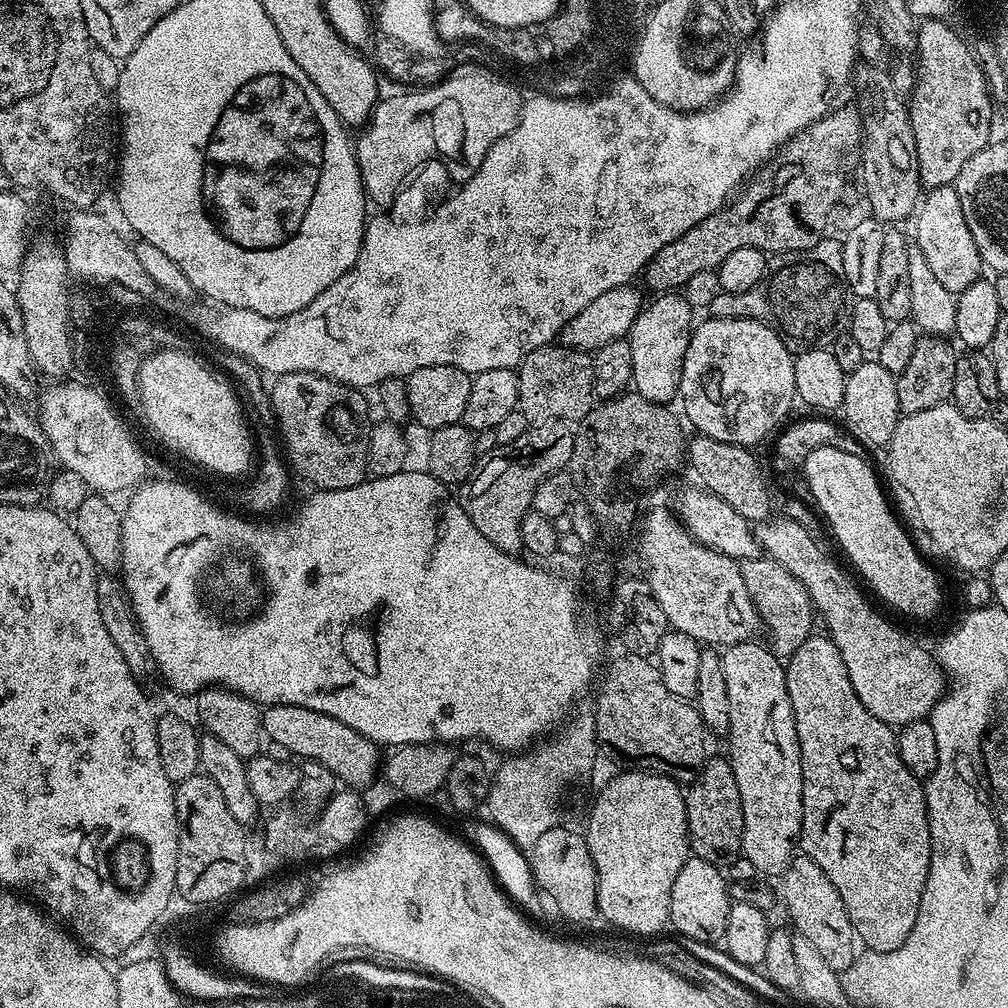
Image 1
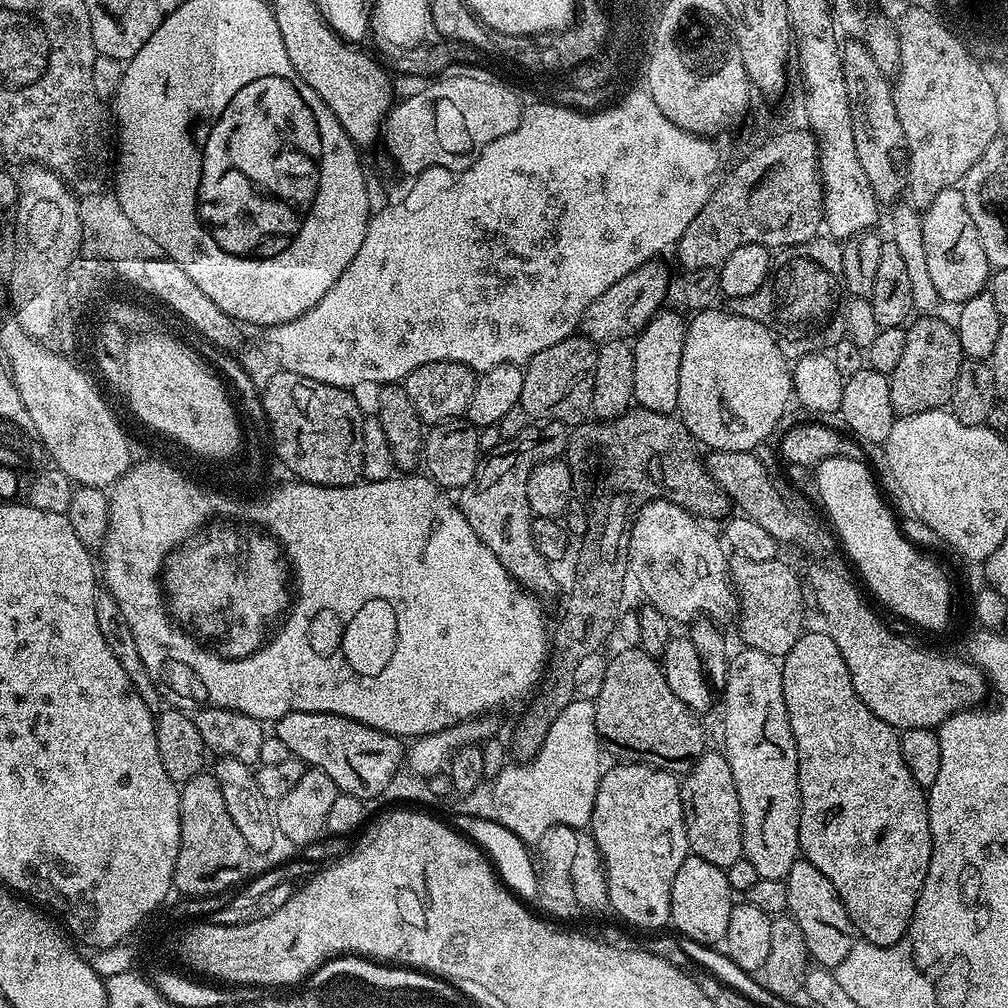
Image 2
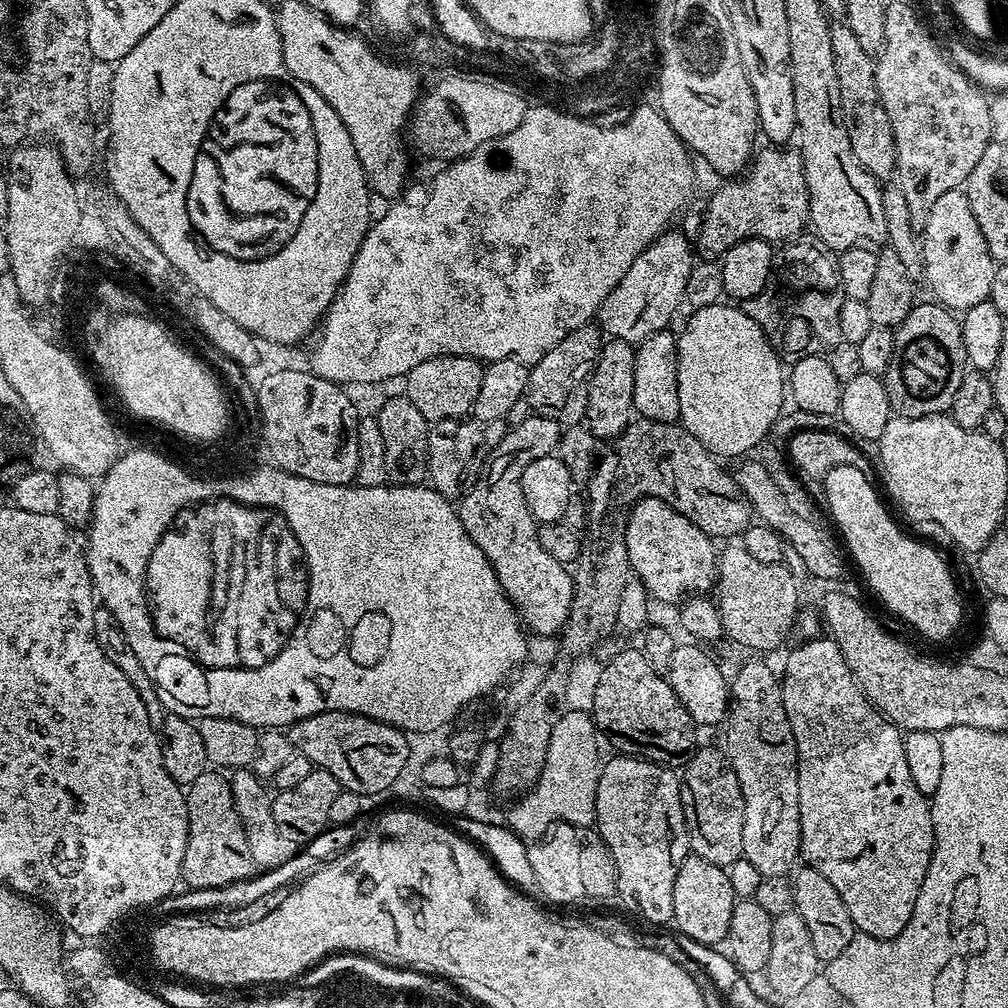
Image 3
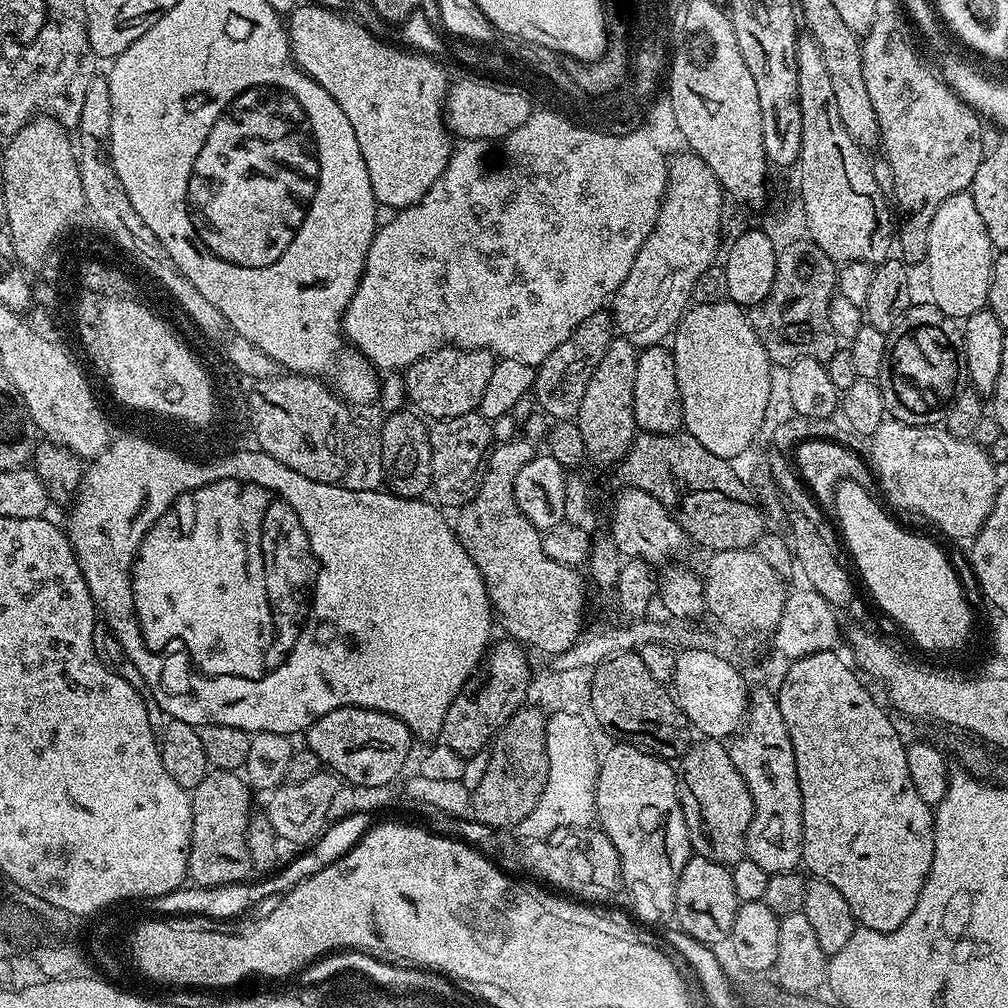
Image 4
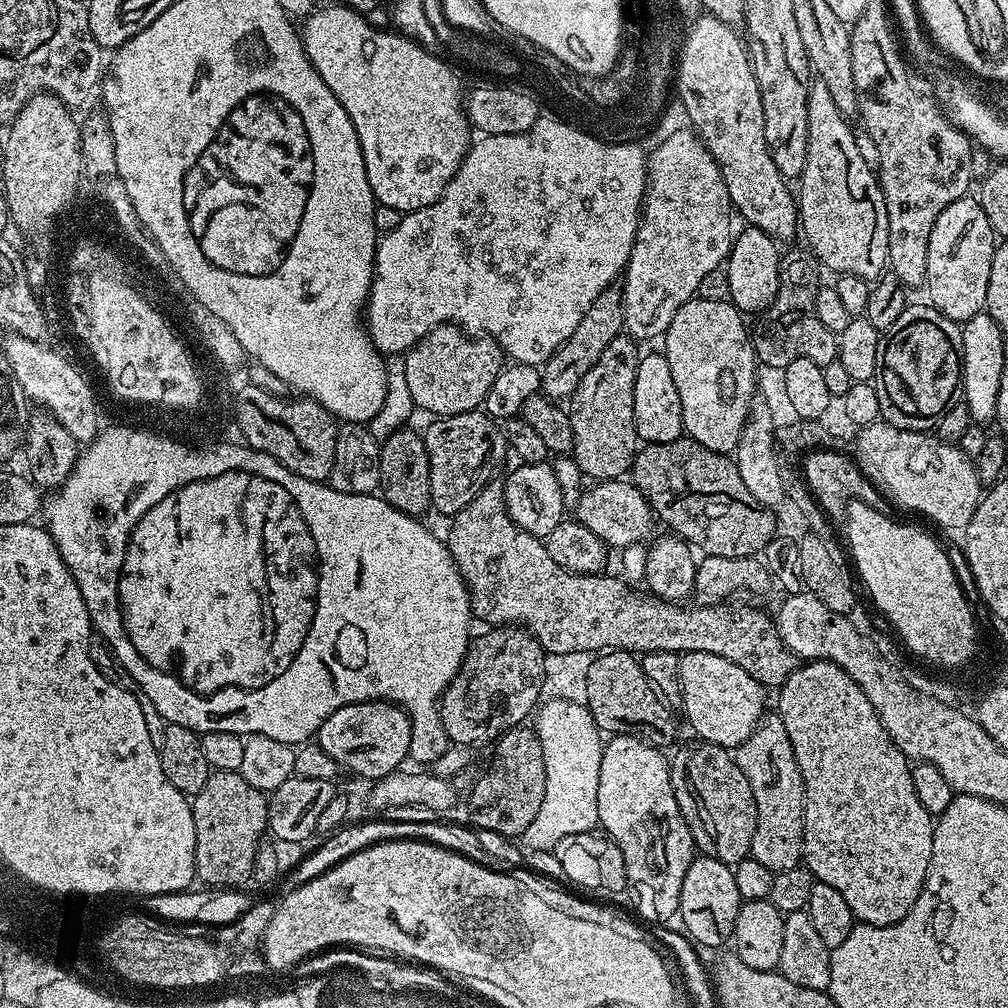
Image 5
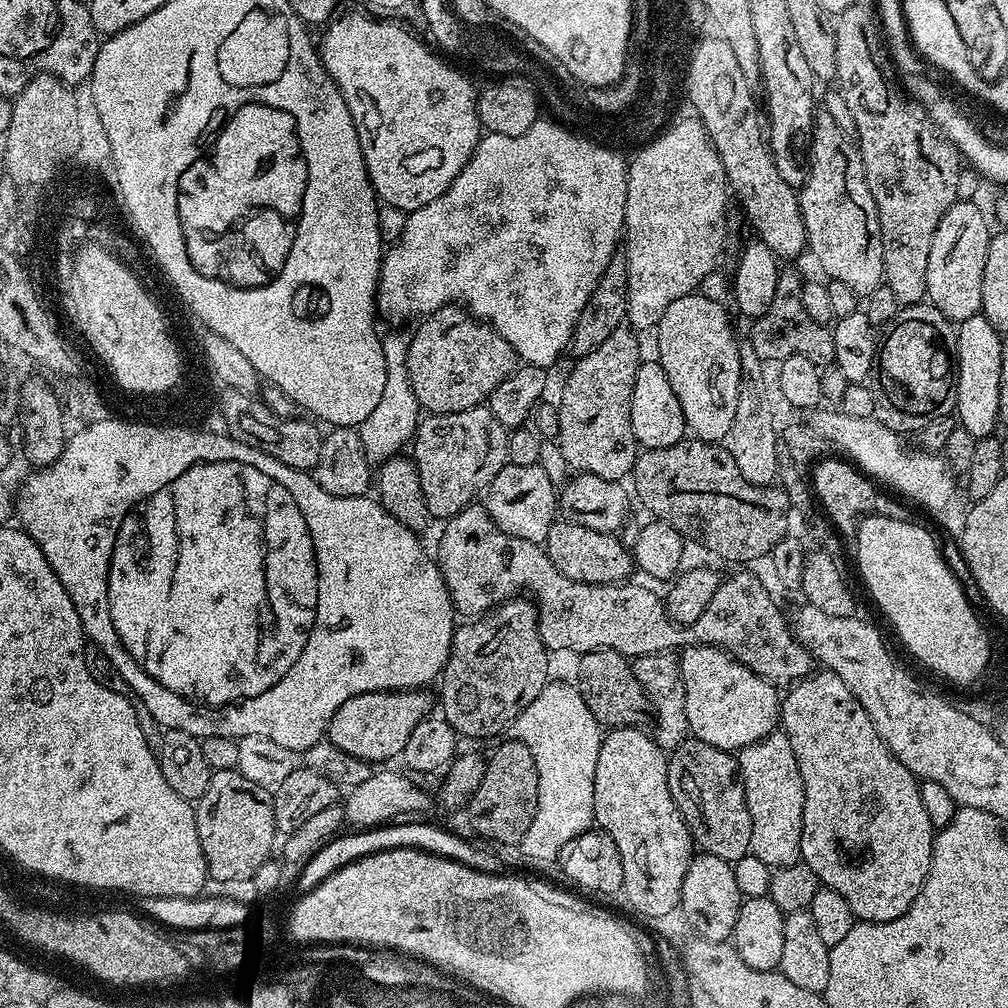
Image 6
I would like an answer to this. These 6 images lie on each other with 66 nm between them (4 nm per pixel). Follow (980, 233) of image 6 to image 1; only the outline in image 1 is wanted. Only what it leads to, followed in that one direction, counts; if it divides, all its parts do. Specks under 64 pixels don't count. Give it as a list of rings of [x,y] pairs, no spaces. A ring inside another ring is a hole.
[[[952,184],[946,186],[938,186],[937,188],[927,189],[926,195],[921,199],[918,205],[918,211],[915,213],[914,221],[916,220],[916,240],[914,236],[915,247],[922,250],[922,254],[926,258],[930,270],[938,278],[938,282],[942,282],[942,286],[946,286],[946,290],[950,290],[953,294],[965,292],[968,287],[982,276],[982,261],[978,254],[978,246],[974,246],[974,234],[970,234],[970,226],[966,226],[966,214],[962,214],[962,202],[958,198],[958,190]]]

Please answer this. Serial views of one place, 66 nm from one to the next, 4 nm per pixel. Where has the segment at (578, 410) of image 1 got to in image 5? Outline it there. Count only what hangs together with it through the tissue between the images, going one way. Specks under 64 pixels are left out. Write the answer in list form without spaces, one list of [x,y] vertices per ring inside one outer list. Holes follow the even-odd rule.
[[[613,286],[602,290],[590,310],[586,310],[582,322],[578,322],[578,330],[562,342],[562,346],[542,365],[542,392],[553,402],[564,402],[578,390],[582,378],[602,358],[602,350],[614,342],[614,338],[625,331],[624,327],[624,294],[619,287]]]

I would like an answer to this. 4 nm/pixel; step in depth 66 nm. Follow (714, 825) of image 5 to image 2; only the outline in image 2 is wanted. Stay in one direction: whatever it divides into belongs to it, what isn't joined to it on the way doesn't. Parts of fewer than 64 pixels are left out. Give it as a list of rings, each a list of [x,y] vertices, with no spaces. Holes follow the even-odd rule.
[[[705,751],[683,777],[680,797],[684,803],[684,825],[691,855],[706,858],[706,862],[725,870],[741,860],[744,856],[744,827],[740,821],[738,790],[723,751]]]

